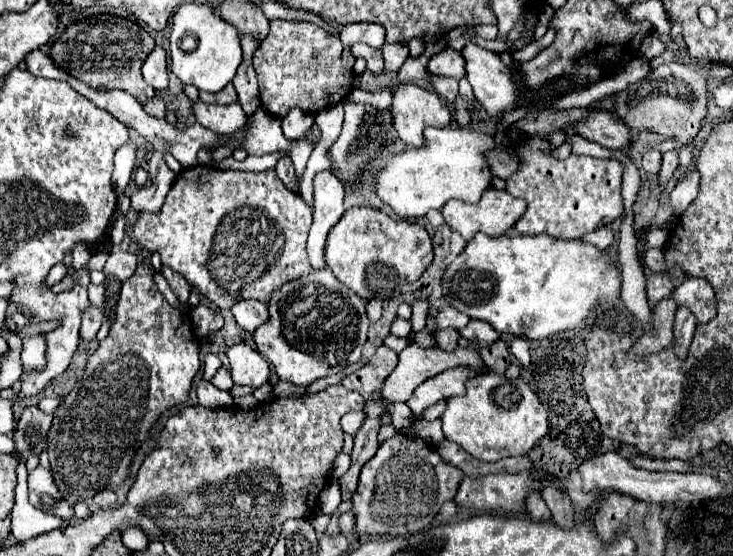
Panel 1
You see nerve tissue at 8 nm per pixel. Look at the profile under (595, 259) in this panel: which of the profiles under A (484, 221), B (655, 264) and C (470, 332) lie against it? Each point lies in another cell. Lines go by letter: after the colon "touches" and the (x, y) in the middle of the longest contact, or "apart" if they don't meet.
A: touches (488, 235)
B: apart
C: touches (486, 322)

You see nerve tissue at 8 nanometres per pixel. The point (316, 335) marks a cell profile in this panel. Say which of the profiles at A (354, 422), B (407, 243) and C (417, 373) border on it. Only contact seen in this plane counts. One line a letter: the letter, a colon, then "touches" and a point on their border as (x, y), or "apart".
A: apart
B: touches (345, 285)
C: apart

